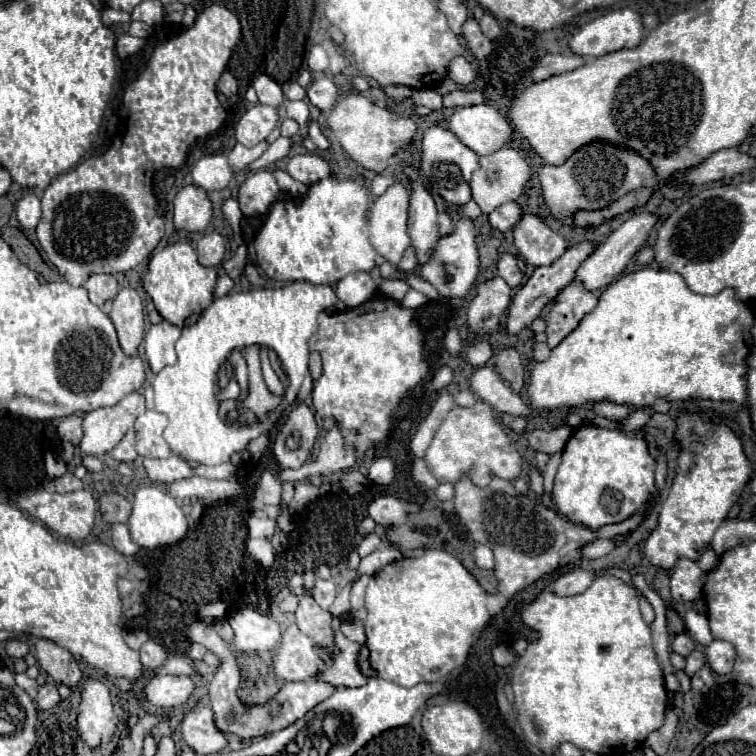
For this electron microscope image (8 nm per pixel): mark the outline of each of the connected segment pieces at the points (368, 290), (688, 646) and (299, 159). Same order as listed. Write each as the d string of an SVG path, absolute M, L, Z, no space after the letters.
M354 272L344 276L338 286L336 286L336 296L338 300L348 306L348 308L356 308L362 306L366 300L370 300L376 294L376 284L372 282L368 272Z
M686 632L678 634L678 636L672 640L672 650L678 652L678 654L682 654L682 656L688 656L688 654L692 652L692 638L690 638Z
M300 154L300 156L292 156L290 158L290 162L288 162L288 174L294 180L310 184L310 182L316 182L316 180L332 176L332 168L318 154Z

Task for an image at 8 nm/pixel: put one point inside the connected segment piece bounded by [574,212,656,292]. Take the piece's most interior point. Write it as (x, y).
(611, 257)

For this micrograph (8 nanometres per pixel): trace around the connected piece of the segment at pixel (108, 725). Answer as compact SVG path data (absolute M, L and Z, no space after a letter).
M84 678L84 686L80 686L80 706L78 706L78 716L76 716L76 728L80 732L80 738L86 742L90 750L100 748L102 744L108 744L114 740L116 730L118 730L118 720L112 710L112 700L110 700L110 688L98 680L98 678Z

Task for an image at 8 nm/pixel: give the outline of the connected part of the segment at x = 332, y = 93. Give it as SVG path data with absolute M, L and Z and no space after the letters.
M320 78L314 80L308 86L308 100L310 104L314 104L316 108L320 108L322 112L328 112L334 108L336 100L338 100L338 88L334 86L334 82L330 78Z

